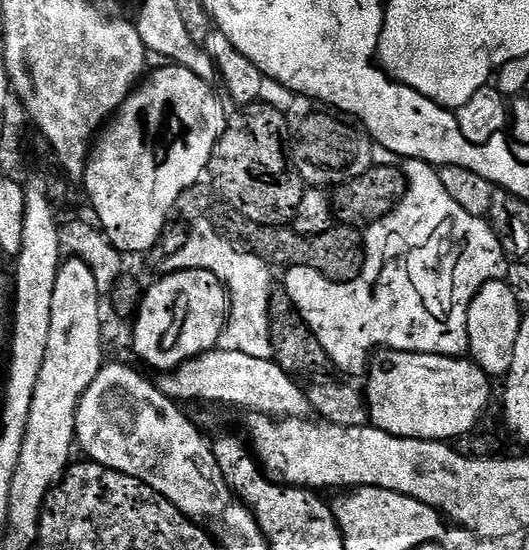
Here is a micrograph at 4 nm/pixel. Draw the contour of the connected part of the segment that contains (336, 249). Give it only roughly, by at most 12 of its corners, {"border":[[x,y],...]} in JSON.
{"border":[[221,208],[215,225],[236,250],[273,268],[358,277],[366,239],[334,224],[308,238]]}

